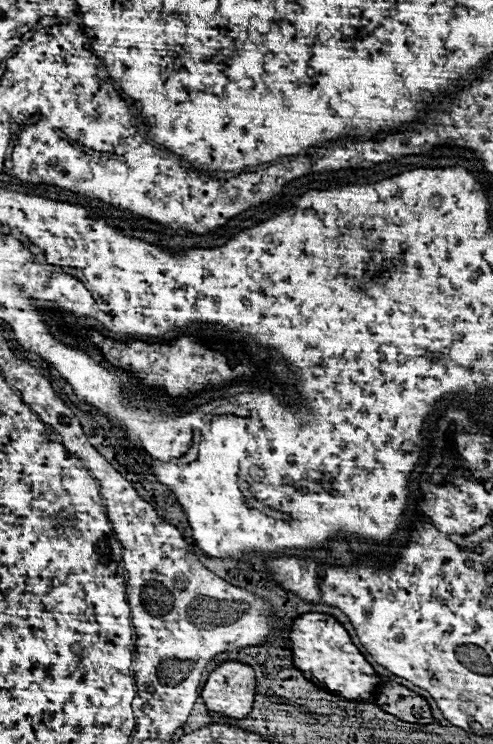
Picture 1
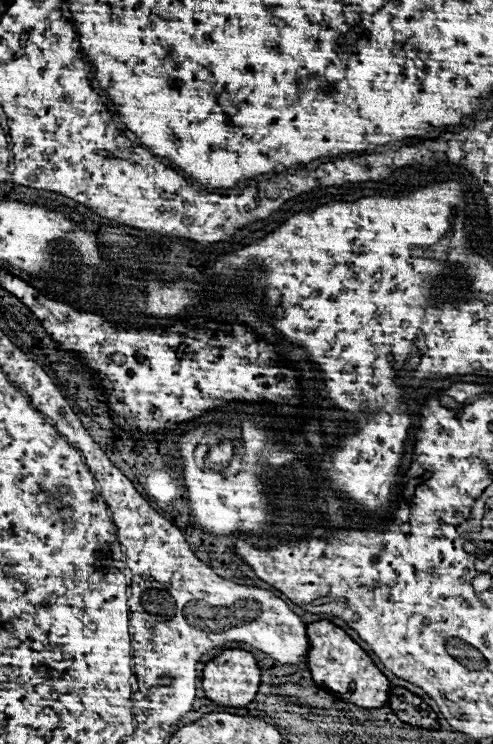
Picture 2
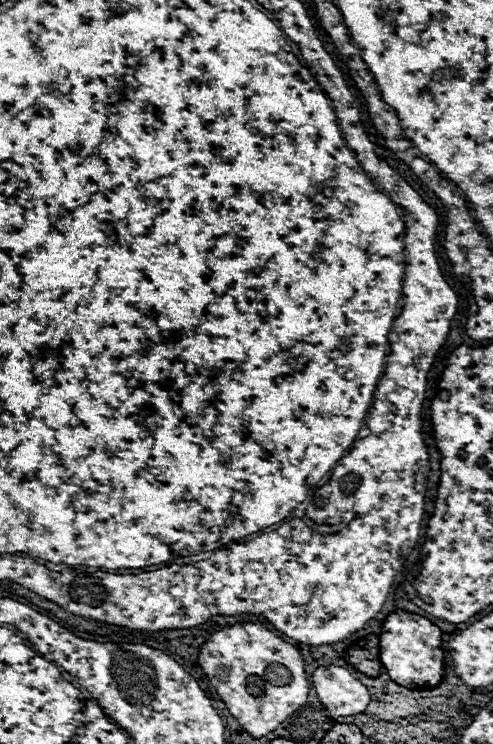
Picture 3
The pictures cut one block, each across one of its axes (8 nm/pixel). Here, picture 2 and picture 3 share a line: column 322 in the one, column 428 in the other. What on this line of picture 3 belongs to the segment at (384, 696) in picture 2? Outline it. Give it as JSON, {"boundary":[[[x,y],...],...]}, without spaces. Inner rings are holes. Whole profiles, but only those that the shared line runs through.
{"boundary":[[[396,610],[384,620],[382,634],[380,634],[380,656],[382,656],[382,666],[386,668],[388,676],[396,684],[408,690],[434,688],[446,676],[442,632],[438,626],[434,626],[430,620],[418,614]]]}

